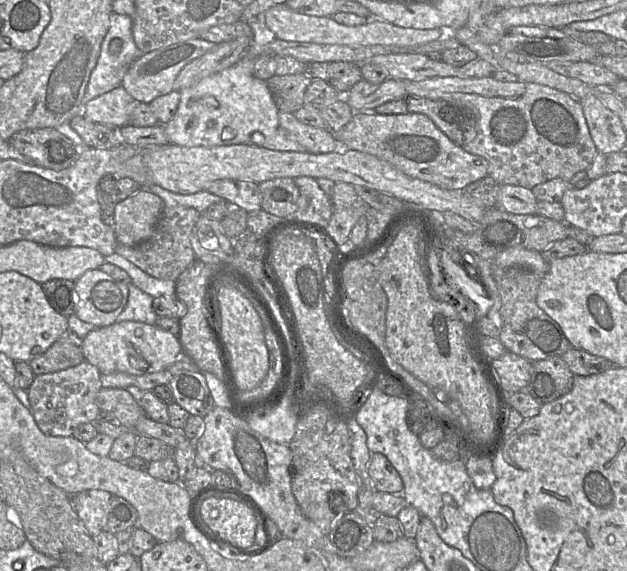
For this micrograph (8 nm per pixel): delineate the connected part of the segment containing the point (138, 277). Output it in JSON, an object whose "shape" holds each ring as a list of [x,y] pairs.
{"shape":[[[117,253],[105,256],[105,262],[125,270],[132,278],[132,283],[153,298],[162,295],[176,296],[175,281],[154,278]]]}

